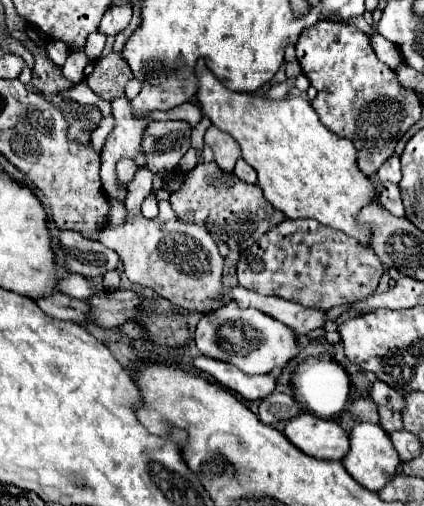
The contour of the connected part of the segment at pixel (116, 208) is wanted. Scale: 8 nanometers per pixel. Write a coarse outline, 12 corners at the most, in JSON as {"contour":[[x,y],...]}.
{"contour":[[111,198],[107,224],[117,226],[127,220],[125,204]]}

